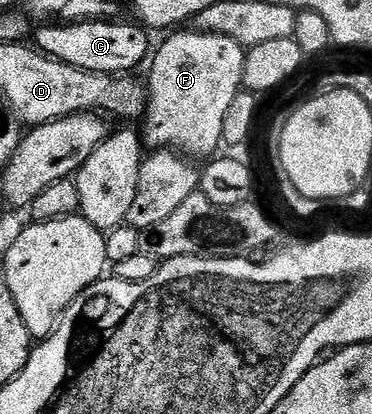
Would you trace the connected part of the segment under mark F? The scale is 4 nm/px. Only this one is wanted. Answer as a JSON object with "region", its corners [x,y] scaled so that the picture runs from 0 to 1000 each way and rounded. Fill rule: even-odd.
{"region":[[[473,72],[454,97],[430,106],[406,138],[409,176],[392,191],[392,268],[382,283],[382,338],[409,362],[470,362],[497,379],[559,382],[581,355],[594,355],[602,326],[597,295],[608,295],[608,266],[618,246],[651,220],[656,198],[656,138],[661,118],[608,82],[530,72]]]}

